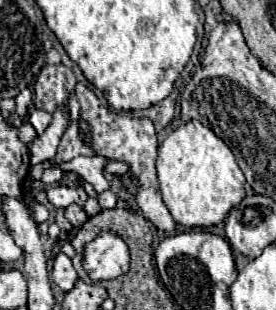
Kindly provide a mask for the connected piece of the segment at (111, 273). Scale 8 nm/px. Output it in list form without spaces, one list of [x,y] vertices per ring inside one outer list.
[[[103,231],[85,243],[83,269],[91,281],[117,279],[129,271],[129,247],[115,231]]]

